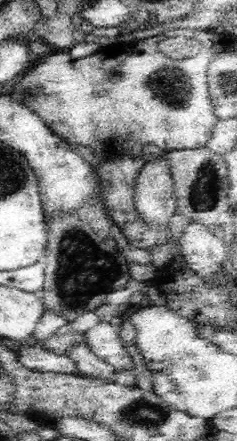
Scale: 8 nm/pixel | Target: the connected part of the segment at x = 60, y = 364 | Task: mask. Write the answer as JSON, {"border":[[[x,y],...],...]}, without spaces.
{"border":[[[21,346],[17,350],[17,363],[27,371],[56,374],[76,374],[73,361],[66,354],[47,352],[37,346]]]}

